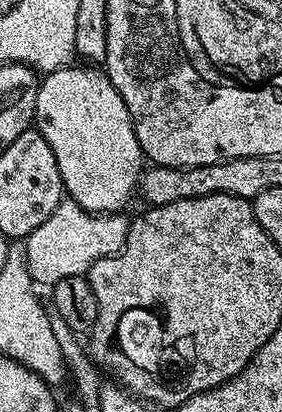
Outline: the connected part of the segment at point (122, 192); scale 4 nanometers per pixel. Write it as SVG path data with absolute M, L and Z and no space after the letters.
M97 66L73 67L57 68L38 83L35 128L43 138L47 138L47 146L51 146L55 154L61 183L68 199L88 212L117 214L125 210L129 204L129 195L136 188L138 191L143 180L143 157L139 138L135 138L127 102L123 102L119 90L109 81L104 71Z

